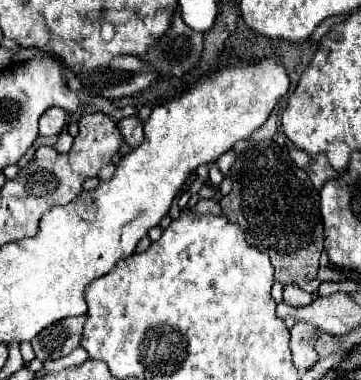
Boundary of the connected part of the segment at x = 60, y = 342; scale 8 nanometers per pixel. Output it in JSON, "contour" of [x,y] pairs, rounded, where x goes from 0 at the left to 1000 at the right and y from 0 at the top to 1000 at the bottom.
{"contour":[[[202,832],[202,837],[175,837],[147,858],[130,858],[86,900],[97,937],[108,947],[186,937],[197,921],[219,911],[230,853],[235,853],[235,832]]]}

